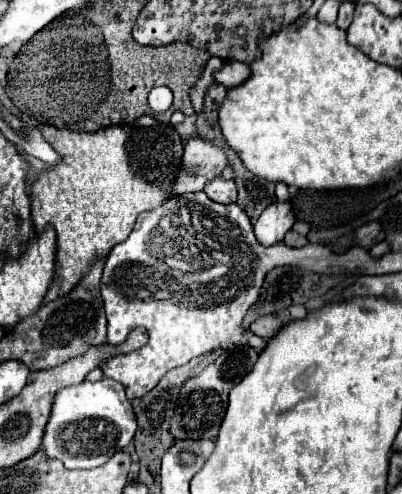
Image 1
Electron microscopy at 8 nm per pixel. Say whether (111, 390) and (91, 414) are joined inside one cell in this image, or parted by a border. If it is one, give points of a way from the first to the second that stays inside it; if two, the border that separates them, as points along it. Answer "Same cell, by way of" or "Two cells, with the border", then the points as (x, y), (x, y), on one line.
Same cell, by way of (101, 401)

